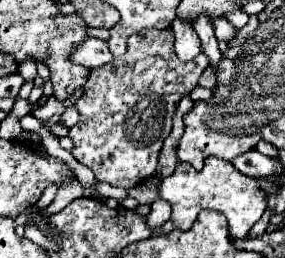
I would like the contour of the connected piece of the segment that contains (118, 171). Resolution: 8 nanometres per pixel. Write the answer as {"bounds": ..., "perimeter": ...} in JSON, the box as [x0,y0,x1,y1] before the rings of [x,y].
{"bounds":[70,29,210,189],"perimeter":[[[142,29],[128,37],[128,51],[118,57],[116,61],[110,61],[104,67],[92,69],[90,77],[84,85],[84,95],[74,103],[80,111],[80,121],[70,129],[70,139],[74,143],[72,155],[78,163],[90,167],[96,175],[96,181],[108,183],[112,187],[132,189],[146,179],[154,177],[158,155],[162,149],[164,139],[172,131],[172,115],[184,95],[188,95],[202,75],[202,71],[208,67],[210,61],[206,61],[206,55],[200,53],[192,61],[184,63],[174,53],[174,33],[172,29]]]}

